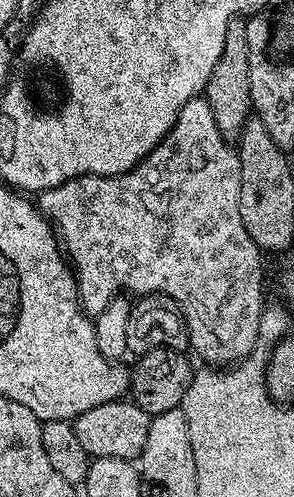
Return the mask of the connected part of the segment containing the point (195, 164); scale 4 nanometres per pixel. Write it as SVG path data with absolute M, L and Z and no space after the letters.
M201 96L198 98L192 98L186 104L186 108L182 108L182 112L178 116L178 120L174 124L174 128L170 128L170 132L159 142L151 152L146 155L140 162L140 165L134 167L134 169L129 170L126 174L116 174L113 178L103 178L97 174L84 174L80 178L71 178L62 183L61 186L56 186L53 190L42 190L38 194L38 205L41 214L45 218L49 219L58 235L59 241L62 243L63 253L66 255L67 261L70 263L75 275L76 275L76 292L78 295L78 301L81 306L84 307L85 314L89 316L95 316L102 313L105 308L108 307L109 302L114 298L121 297L125 294L128 296L147 296L149 294L166 294L169 298L175 300L180 306L180 312L184 316L184 323L188 326L188 340L191 349L194 351L196 349L196 354L200 358L205 358L205 363L211 364L216 368L228 368L233 364L242 361L247 358L253 350L257 349L258 343L260 342L260 320L264 317L264 312L266 309L266 303L264 303L264 262L260 257L262 257L262 251L258 244L254 244L254 240L250 236L250 232L246 232L246 224L242 224L242 208L240 207L240 189L242 188L242 180L240 179L240 155L234 149L233 143L229 139L222 136L222 132L218 132L218 123L214 120L214 112L210 112L210 104L208 99Z

